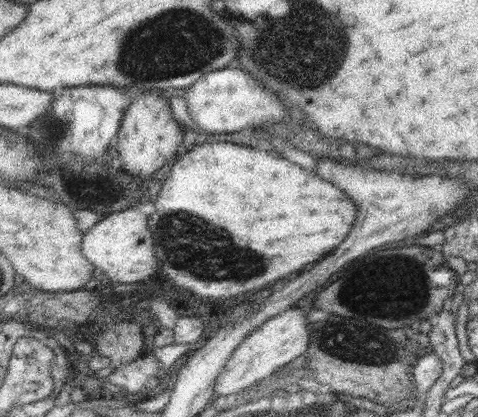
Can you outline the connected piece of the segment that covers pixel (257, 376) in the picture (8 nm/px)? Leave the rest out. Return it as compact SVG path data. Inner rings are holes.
M288 308L274 317L269 317L255 327L232 352L226 360L225 368L216 376L213 397L226 397L256 385L282 368L291 359L305 353L308 347L310 330L307 326L307 315L302 308Z

